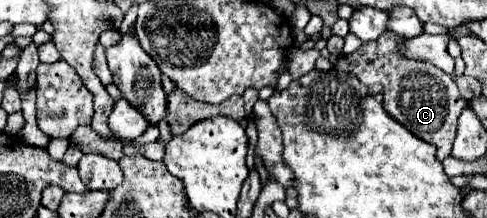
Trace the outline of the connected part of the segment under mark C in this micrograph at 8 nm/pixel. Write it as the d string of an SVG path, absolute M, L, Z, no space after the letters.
M387 31L377 41L363 43L355 53L341 55L333 69L339 73L355 75L367 87L369 95L381 91L385 111L405 129L409 129L415 137L433 143L437 147L437 159L443 161L451 153L457 133L457 119L467 107L467 101L461 97L457 83L451 79L451 75L427 61L415 61L405 57L399 49L403 43L405 37Z

